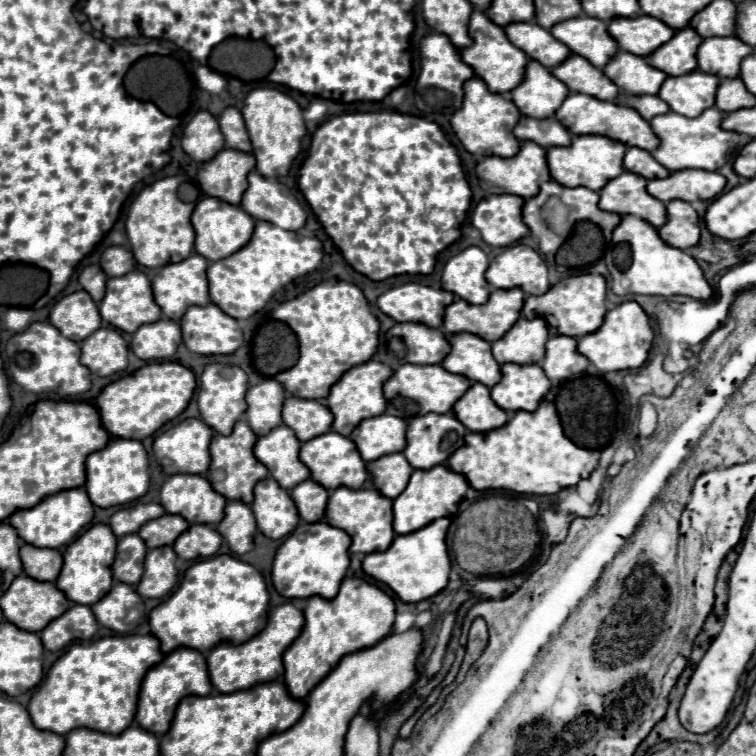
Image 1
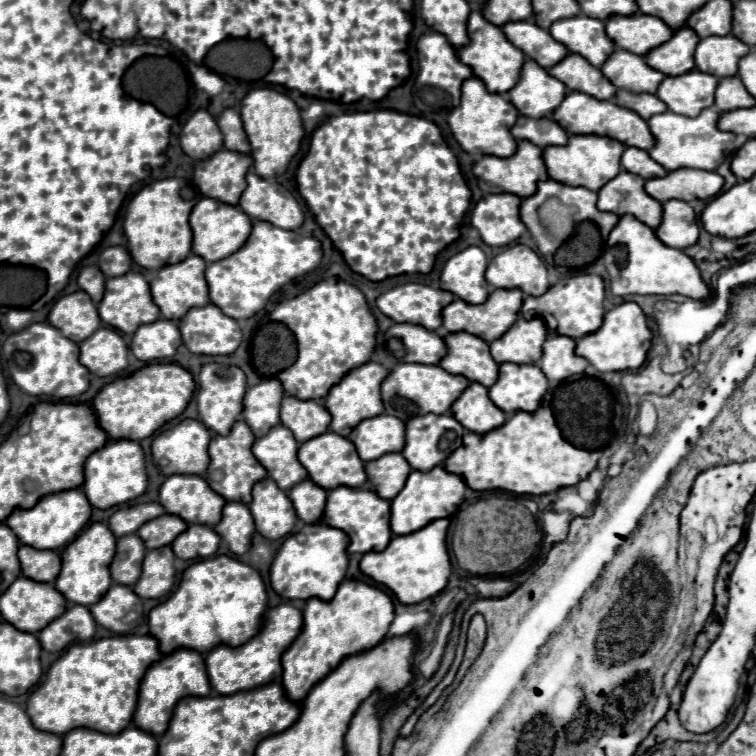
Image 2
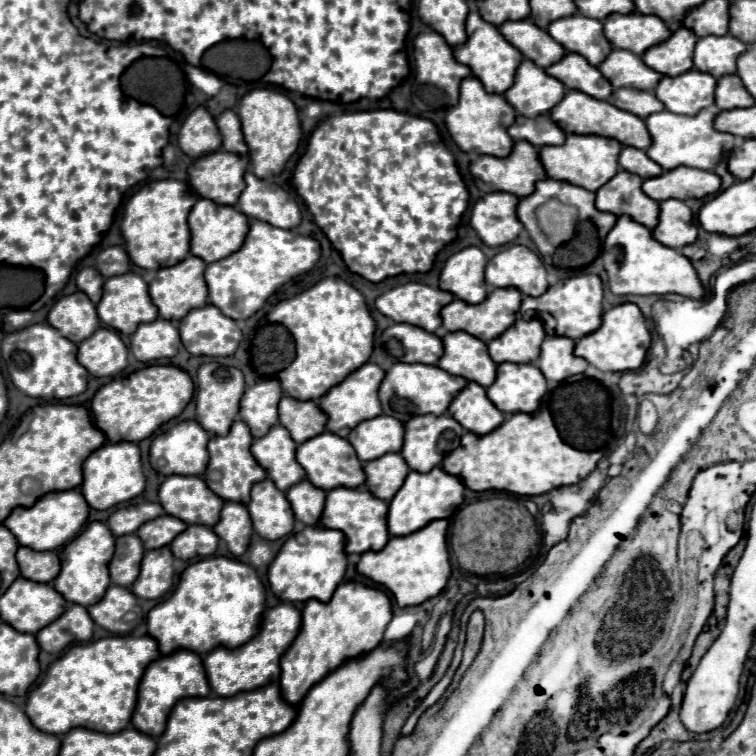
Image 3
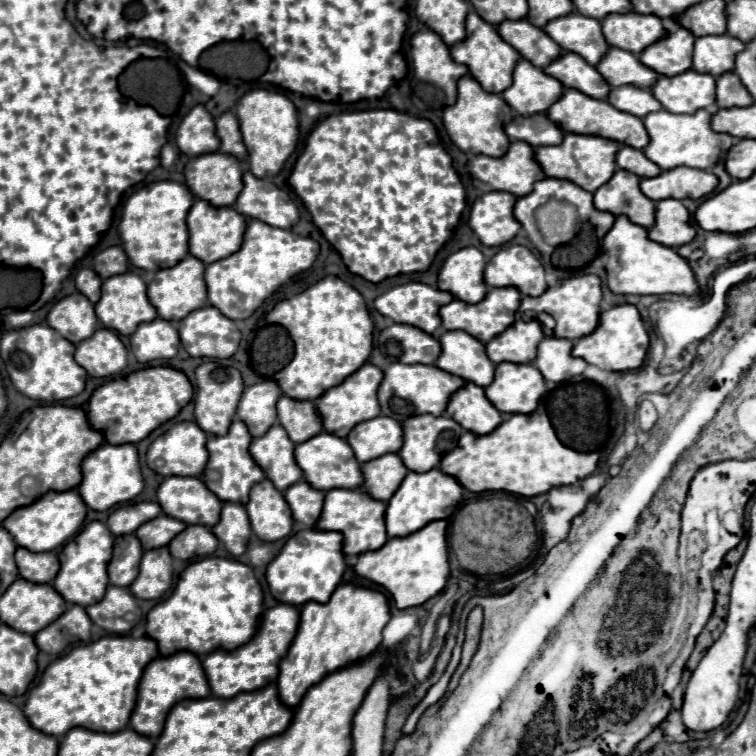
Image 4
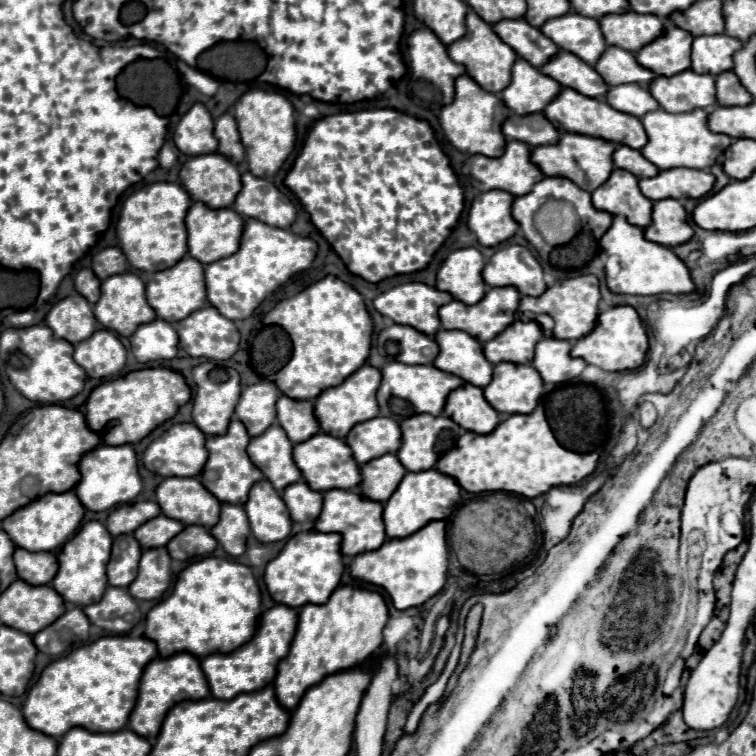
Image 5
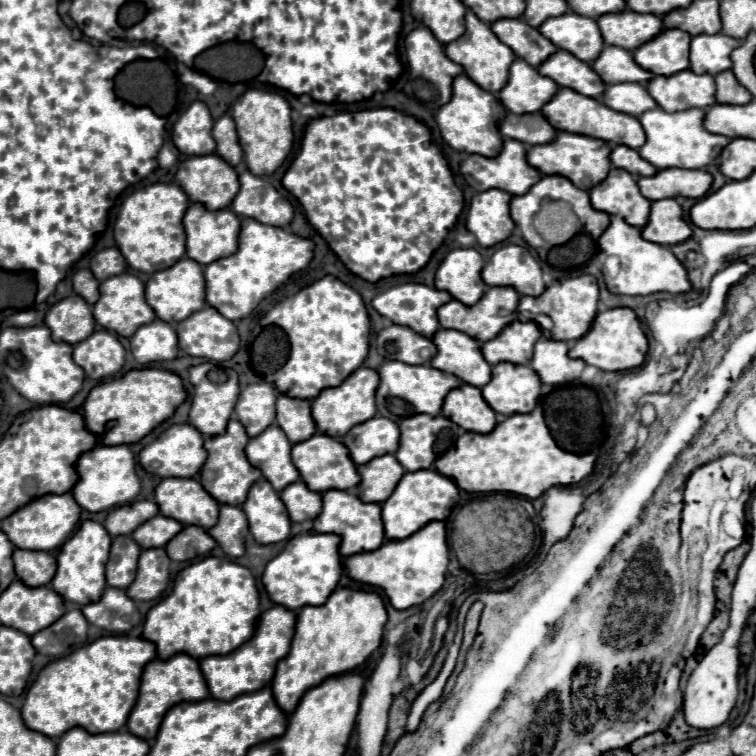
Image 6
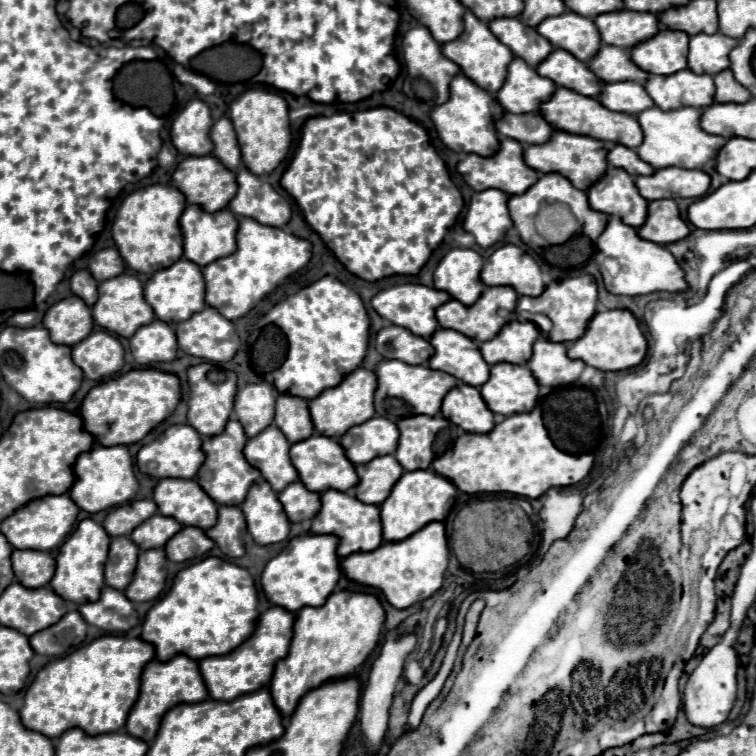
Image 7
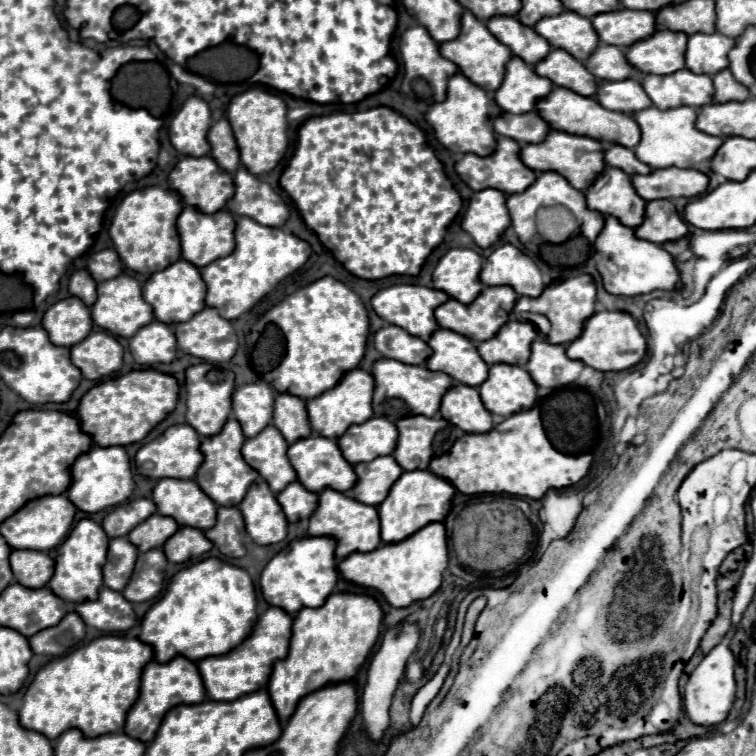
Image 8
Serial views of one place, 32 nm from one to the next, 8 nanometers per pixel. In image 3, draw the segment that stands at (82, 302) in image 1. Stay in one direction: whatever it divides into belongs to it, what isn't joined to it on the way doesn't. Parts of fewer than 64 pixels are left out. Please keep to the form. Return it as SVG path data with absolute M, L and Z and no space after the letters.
M74 292L70 296L62 296L48 314L48 324L62 332L64 338L78 344L92 336L92 332L100 326L100 318L96 314L96 306L84 292Z

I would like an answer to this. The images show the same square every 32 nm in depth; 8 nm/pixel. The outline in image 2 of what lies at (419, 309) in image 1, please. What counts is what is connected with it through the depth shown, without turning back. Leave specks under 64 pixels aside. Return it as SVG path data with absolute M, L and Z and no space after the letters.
M410 282L378 296L376 306L394 322L410 322L428 330L436 330L442 326L442 310L452 300L452 292Z

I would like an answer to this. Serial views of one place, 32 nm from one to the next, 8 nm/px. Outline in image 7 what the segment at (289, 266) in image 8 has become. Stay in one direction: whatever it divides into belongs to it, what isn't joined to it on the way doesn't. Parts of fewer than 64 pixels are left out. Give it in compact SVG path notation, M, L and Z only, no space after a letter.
M240 218L238 250L202 268L206 280L206 304L216 308L228 320L242 318L280 282L304 268L310 256L312 244L308 240L288 234L282 228L264 226L252 218Z

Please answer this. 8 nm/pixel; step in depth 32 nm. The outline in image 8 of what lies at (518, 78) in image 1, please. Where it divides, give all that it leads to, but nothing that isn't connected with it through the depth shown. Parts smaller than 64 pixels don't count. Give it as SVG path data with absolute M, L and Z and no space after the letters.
M468 10L462 16L462 32L460 32L460 36L456 40L440 44L440 52L442 52L444 58L452 60L468 80L472 80L476 86L484 88L490 94L494 94L500 88L500 84L504 80L506 64L512 58L510 48L504 46L502 42L498 42L490 34L486 24L480 22L476 16L472 16L472 12L468 12Z

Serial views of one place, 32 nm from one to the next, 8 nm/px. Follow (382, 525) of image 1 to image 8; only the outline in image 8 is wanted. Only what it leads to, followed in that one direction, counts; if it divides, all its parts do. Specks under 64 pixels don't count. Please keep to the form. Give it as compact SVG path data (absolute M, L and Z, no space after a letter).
M324 490L320 492L320 502L316 512L310 518L310 536L332 536L336 538L336 558L342 560L352 552L372 552L380 546L380 520L376 516L376 506L360 504L358 500L352 500L350 496L336 492L336 490Z

